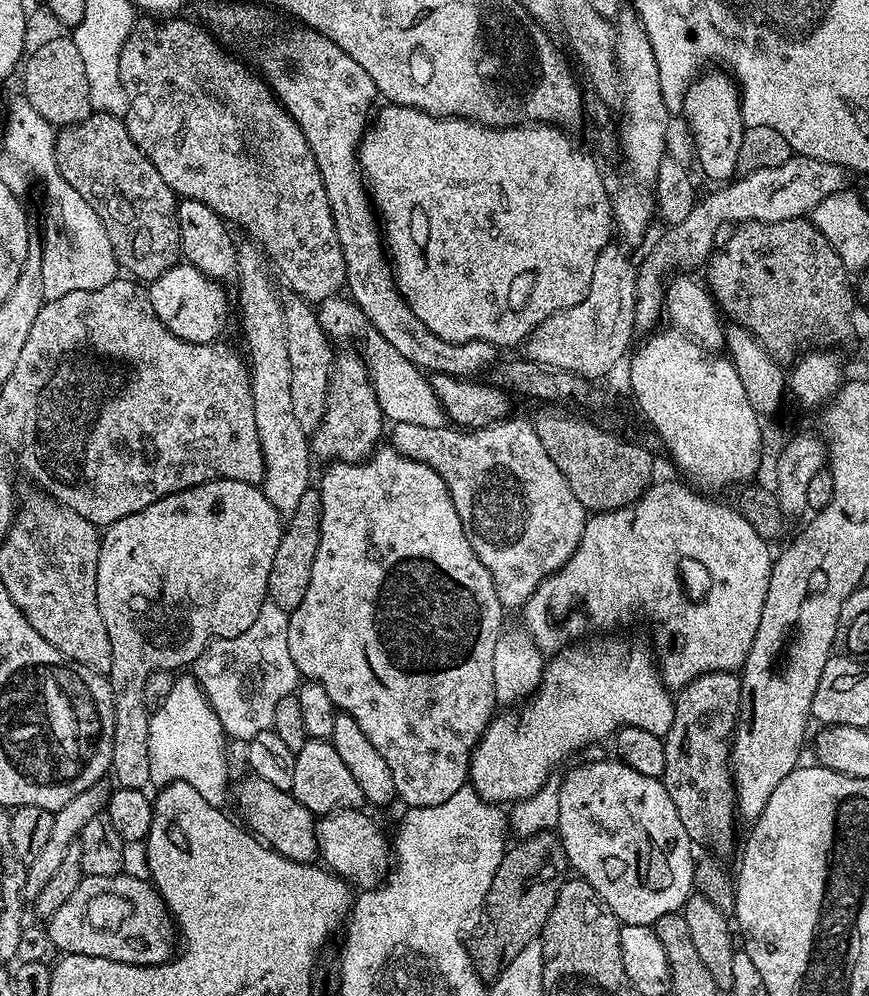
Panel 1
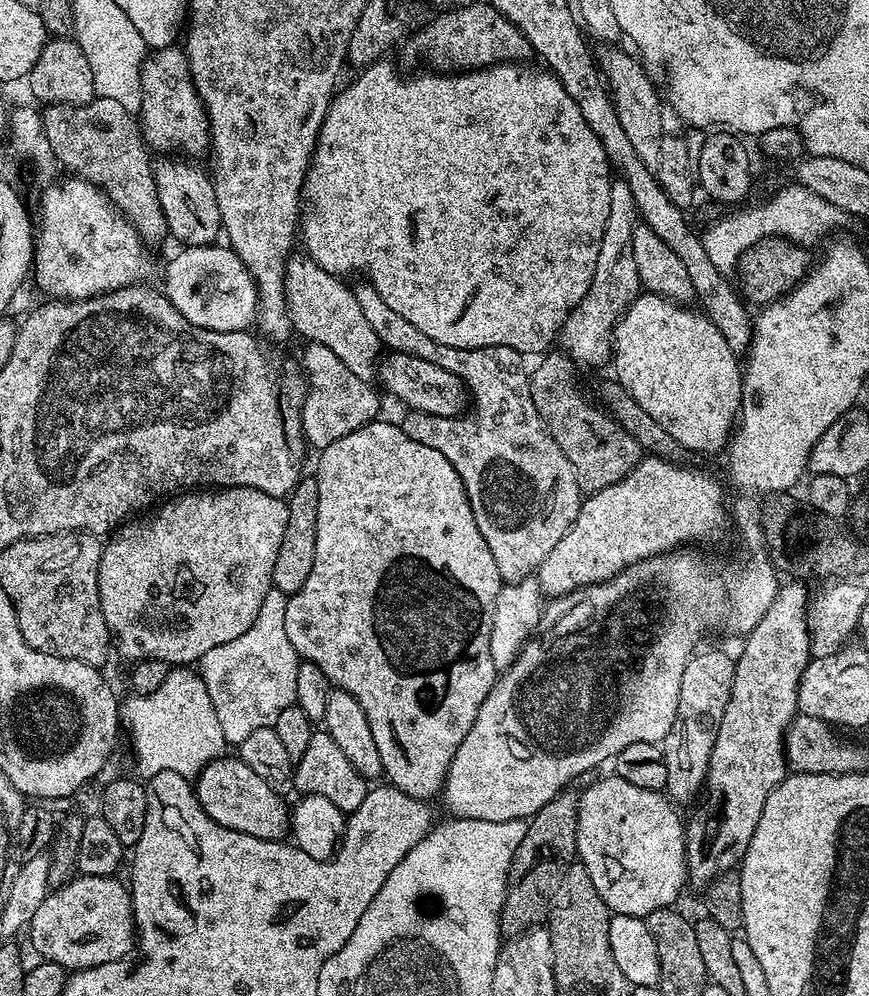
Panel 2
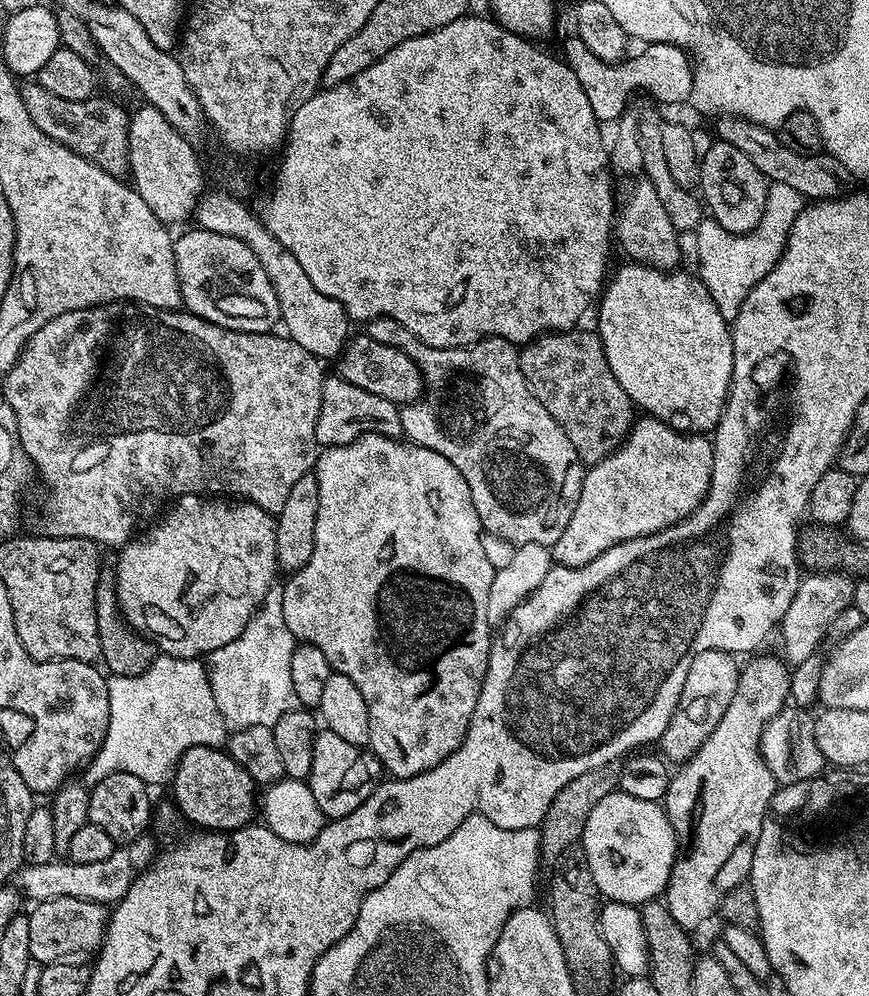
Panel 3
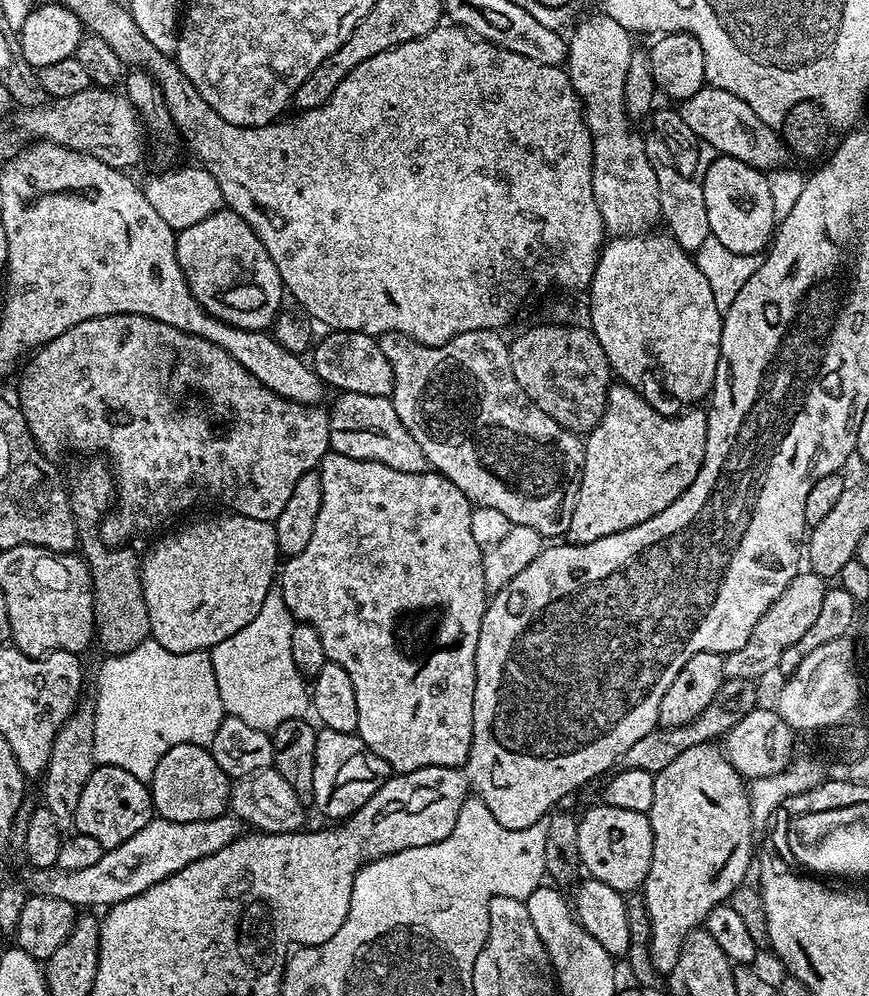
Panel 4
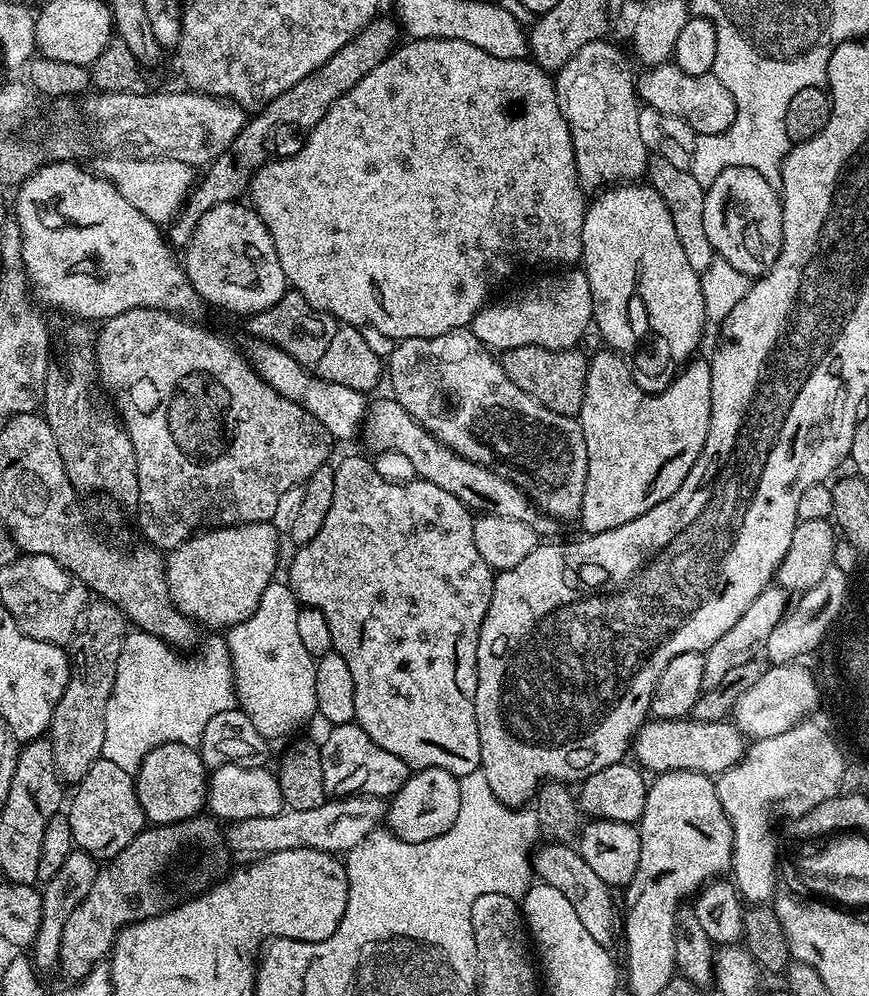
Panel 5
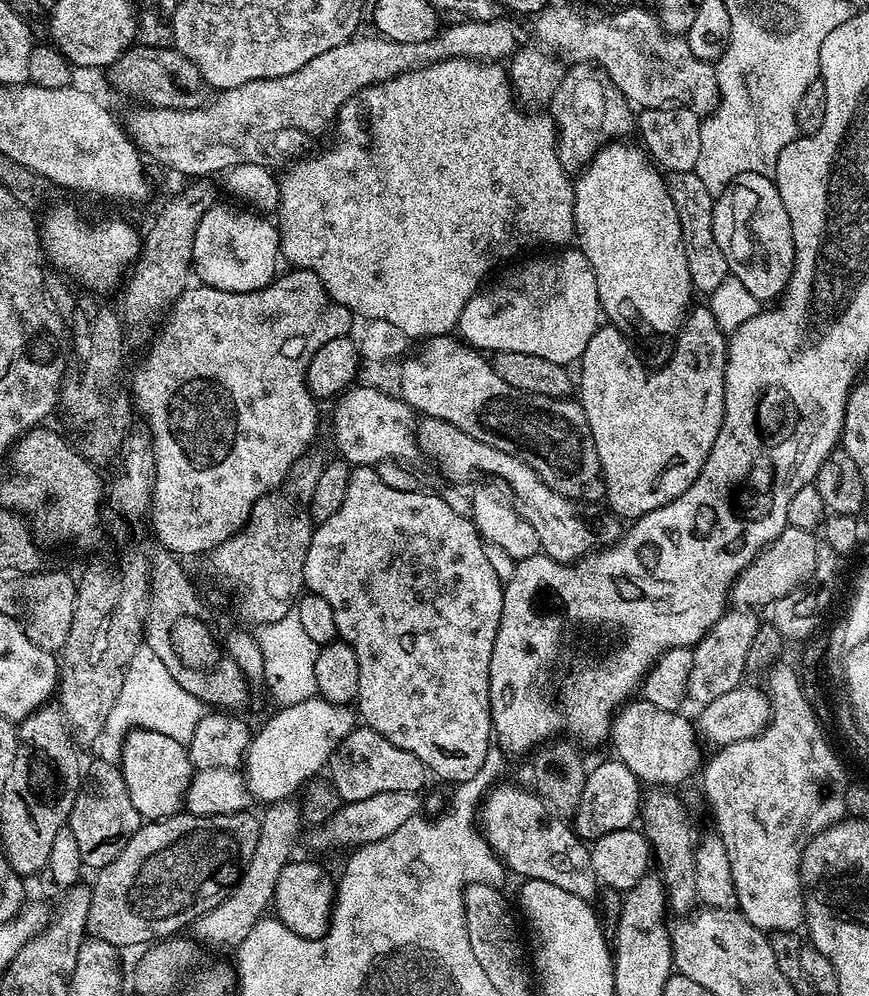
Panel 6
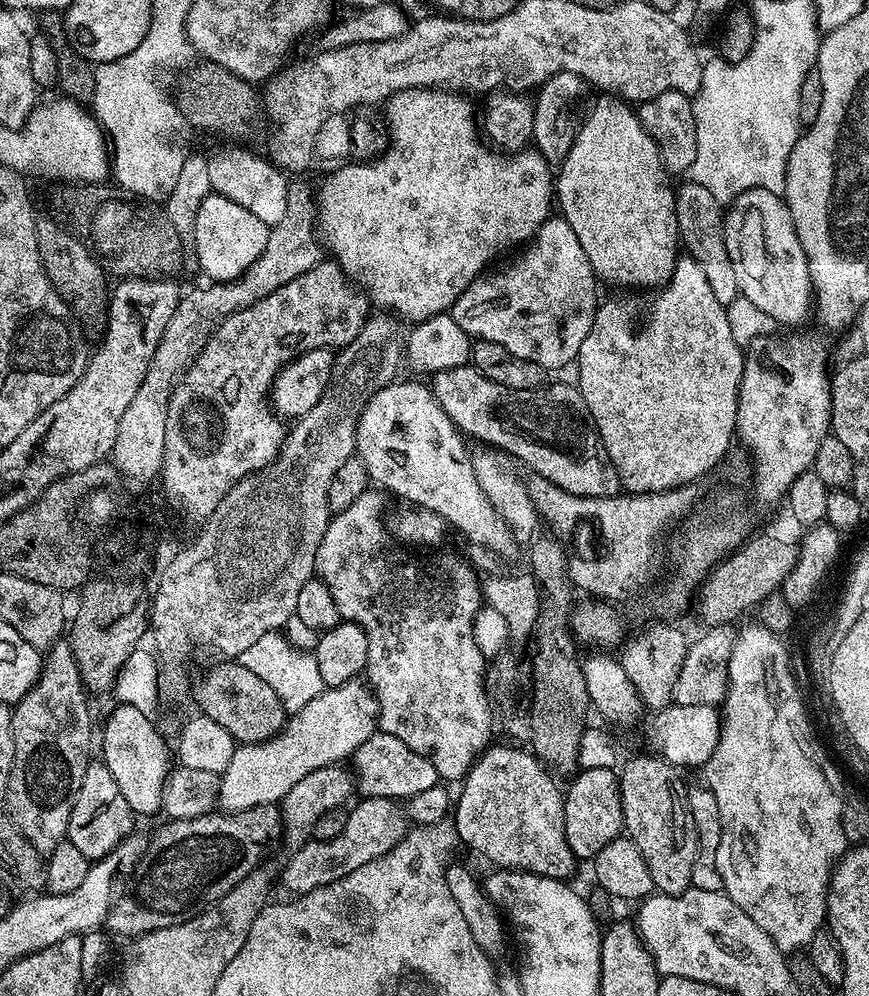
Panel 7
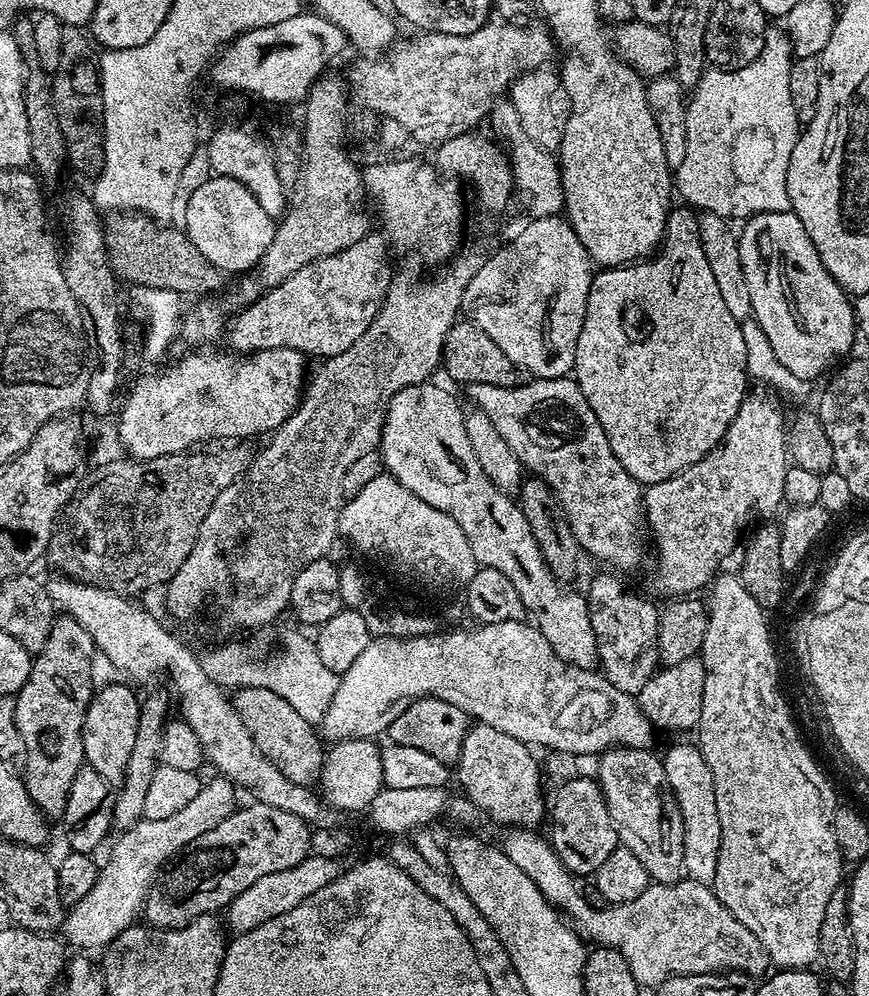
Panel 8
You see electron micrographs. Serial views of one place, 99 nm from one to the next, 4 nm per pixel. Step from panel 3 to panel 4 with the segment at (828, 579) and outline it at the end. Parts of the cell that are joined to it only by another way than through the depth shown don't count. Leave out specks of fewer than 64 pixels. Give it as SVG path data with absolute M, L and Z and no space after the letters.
M801 570L786 586L786 590L776 599L774 606L762 614L758 626L750 634L744 646L724 656L724 674L727 679L746 679L755 681L758 676L764 676L771 668L775 669L780 662L780 656L794 642L814 626L818 618L818 610L822 610L822 598L826 591L825 577L811 570Z

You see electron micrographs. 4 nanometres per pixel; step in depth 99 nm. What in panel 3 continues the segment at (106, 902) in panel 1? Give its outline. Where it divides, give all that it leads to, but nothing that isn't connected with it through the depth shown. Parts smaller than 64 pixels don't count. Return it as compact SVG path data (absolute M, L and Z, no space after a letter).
M54 898L42 900L35 905L33 912L27 913L30 922L30 954L37 965L54 964L65 958L76 958L79 952L95 953L104 943L104 931L108 928L109 909L98 902L82 898Z

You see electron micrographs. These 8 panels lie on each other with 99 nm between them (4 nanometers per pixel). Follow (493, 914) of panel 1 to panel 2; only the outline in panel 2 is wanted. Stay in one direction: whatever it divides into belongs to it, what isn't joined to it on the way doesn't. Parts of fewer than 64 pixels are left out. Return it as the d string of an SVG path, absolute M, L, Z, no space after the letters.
M565 790L531 817L526 836L518 846L509 870L508 890L500 916L500 930L505 937L521 936L529 928L547 921L554 894L558 894L562 878L566 878L570 866L576 862L578 804L579 795Z

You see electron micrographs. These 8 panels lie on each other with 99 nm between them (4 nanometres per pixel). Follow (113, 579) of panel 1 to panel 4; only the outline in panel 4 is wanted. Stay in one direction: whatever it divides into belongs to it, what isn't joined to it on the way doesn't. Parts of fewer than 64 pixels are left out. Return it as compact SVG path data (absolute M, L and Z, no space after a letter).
M235 514L220 515L224 516L196 520L169 536L161 535L140 565L140 585L150 614L151 639L171 652L199 654L203 648L205 651L218 646L230 634L238 634L242 626L250 626L277 579L280 547L276 545L275 523Z

